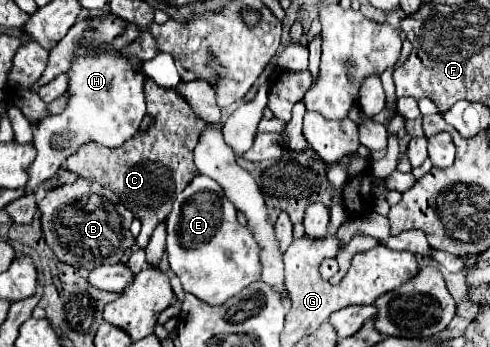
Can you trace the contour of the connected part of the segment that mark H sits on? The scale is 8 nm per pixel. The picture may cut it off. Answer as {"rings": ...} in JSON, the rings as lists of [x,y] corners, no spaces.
{"rings":[[[95,17],[79,39],[79,49],[75,51],[73,65],[67,71],[67,107],[63,113],[43,119],[33,133],[37,157],[29,169],[29,189],[35,189],[39,183],[51,179],[57,169],[63,167],[65,159],[77,153],[77,149],[85,143],[97,143],[115,149],[139,131],[139,125],[147,115],[143,97],[143,83],[147,75],[143,73],[143,61],[127,59],[119,49],[105,49],[125,33],[125,27],[127,23],[121,17]]]}

